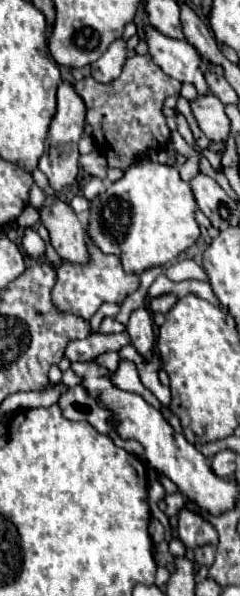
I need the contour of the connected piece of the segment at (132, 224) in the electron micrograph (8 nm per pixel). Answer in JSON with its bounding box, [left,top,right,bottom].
[87,162,199,274]

